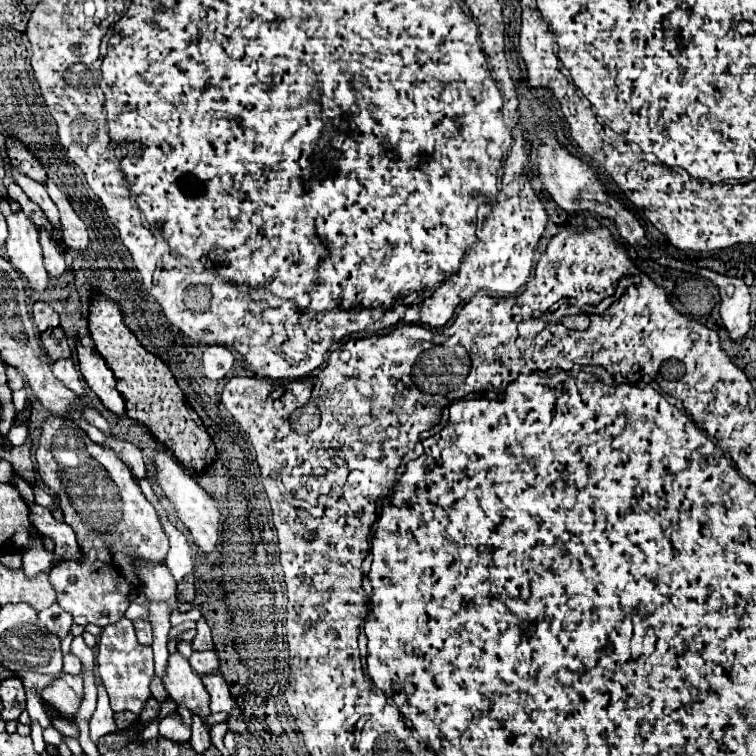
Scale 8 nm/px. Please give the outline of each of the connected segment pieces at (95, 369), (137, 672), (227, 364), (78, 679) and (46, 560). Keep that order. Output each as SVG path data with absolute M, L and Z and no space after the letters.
M78 342L78 364L80 364L80 372L82 372L84 380L102 400L102 404L110 412L114 412L118 418L122 418L126 414L124 396L118 392L116 378L114 378L112 370L106 366L106 362L100 356L96 356L90 348L86 348Z
M122 618L102 630L98 638L98 658L96 660L98 660L98 674L110 696L112 710L114 712L130 710L134 714L140 714L146 700L152 696L150 682L154 678L154 658L152 658L152 648L142 646L136 640L134 626L128 618Z
M214 344L214 346L206 346L202 364L204 364L204 376L206 378L220 380L230 372L230 368L234 364L234 356L226 346Z
M70 674L60 676L42 692L42 698L48 704L52 704L62 716L76 720L76 714L84 698L82 676L70 676Z
M34 538L30 542L30 546L26 550L22 550L22 560L24 560L22 570L30 578L34 578L42 572L48 572L54 566L54 554L46 552L42 546L42 540L38 540L38 538Z

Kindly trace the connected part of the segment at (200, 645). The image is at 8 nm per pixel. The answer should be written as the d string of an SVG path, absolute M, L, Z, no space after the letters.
M200 618L196 622L196 636L194 640L190 642L192 644L192 650L214 650L214 642L212 642L212 634L210 634L210 628L208 624L204 622L204 618Z

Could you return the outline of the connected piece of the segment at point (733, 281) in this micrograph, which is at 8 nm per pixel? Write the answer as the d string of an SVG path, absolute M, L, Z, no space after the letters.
M699 268L700 276L712 280L722 296L722 304L720 304L720 316L722 322L730 334L732 340L742 338L748 328L750 328L750 292L748 286L744 284L742 278L734 278L734 276L724 276L724 274L716 274L708 268Z

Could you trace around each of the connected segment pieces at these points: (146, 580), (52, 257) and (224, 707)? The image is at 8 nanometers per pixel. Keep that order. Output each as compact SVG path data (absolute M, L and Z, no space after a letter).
M164 562L160 564L138 564L138 576L142 580L142 592L150 602L170 604L172 610L178 610L176 604L176 582L170 576L170 570Z
M40 230L40 244L42 244L42 250L44 250L44 266L46 266L46 270L48 270L52 280L58 280L62 276L62 272L66 270L62 252L58 250L58 244L50 238L50 234L46 230Z
M210 674L202 678L208 694L210 694L210 710L212 712L230 712L232 710L232 694L230 694L230 686L224 680L222 674Z

